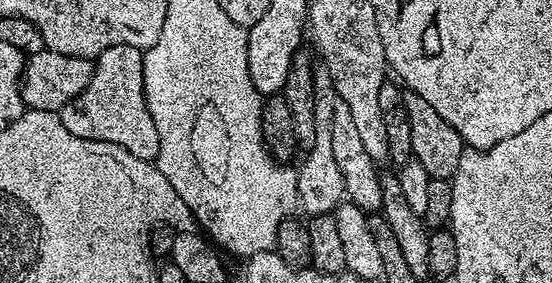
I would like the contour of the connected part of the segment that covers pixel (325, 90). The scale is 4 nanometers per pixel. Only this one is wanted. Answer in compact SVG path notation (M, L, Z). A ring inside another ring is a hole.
M323 65L315 66L313 73L313 129L314 140L305 152L306 160L297 164L298 207L307 211L307 216L329 215L343 202L346 190L344 177L336 166L336 156L332 150L332 116L337 95L332 85L331 75Z

